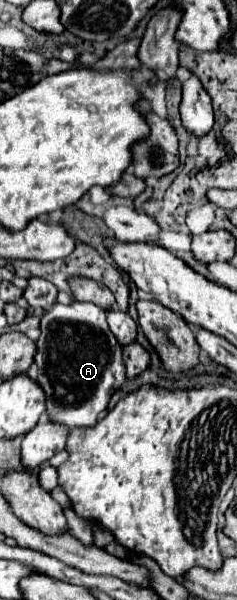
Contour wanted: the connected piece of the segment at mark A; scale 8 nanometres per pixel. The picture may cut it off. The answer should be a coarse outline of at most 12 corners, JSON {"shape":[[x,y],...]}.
{"shape":[[53,304],[37,382],[49,420],[95,426],[127,380],[107,312]]}

